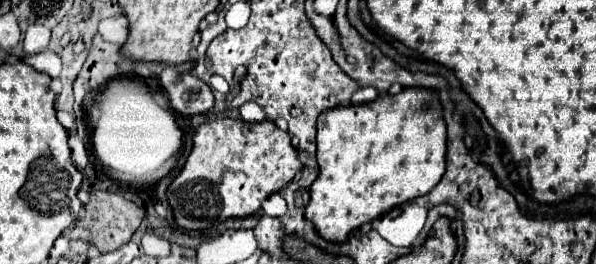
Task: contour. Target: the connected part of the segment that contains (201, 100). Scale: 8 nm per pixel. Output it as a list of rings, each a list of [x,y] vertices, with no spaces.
[[[173,67],[163,69],[161,85],[169,95],[171,107],[183,115],[207,113],[215,99],[207,83],[203,83],[193,71],[175,71]]]

